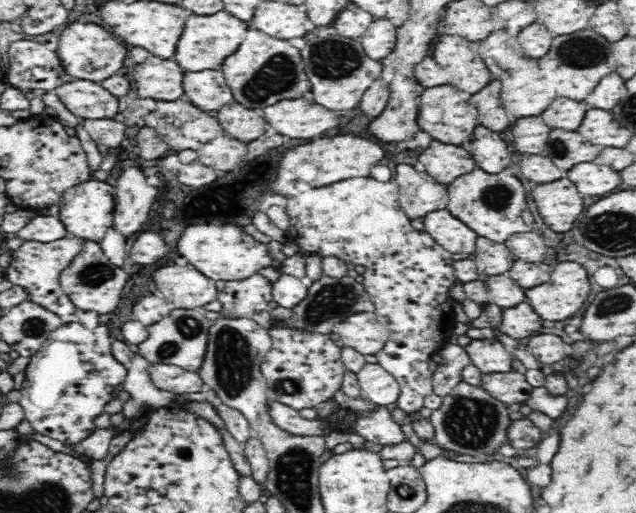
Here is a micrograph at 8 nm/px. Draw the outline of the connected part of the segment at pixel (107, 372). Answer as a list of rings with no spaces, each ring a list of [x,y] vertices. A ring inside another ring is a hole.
[[[71,318],[52,331],[43,346],[29,357],[19,405],[25,411],[25,419],[31,423],[34,432],[72,445],[86,439],[96,430],[94,418],[104,411],[104,406],[112,399],[116,399],[116,391],[122,390],[121,383],[127,373],[127,366],[118,363],[112,356],[112,340],[108,327],[102,325],[88,329]]]

